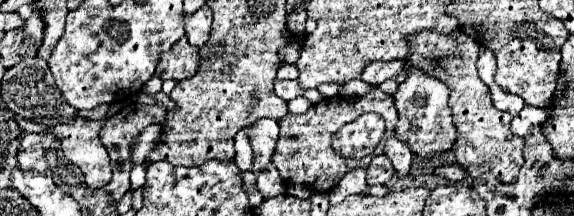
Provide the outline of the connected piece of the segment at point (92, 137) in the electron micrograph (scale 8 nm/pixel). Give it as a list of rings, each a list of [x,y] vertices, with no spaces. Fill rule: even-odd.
[[[16,116],[16,122],[18,122],[18,126],[20,126],[22,132],[52,132],[52,134],[56,134],[62,142],[66,142],[66,158],[82,170],[84,182],[86,182],[86,186],[90,186],[92,190],[106,186],[106,184],[110,182],[110,178],[112,178],[108,152],[106,152],[106,148],[102,146],[102,142],[100,142],[100,138],[98,138],[98,132],[100,132],[104,120],[106,120],[106,118],[102,118],[102,120],[74,118],[70,124],[58,124],[58,126],[54,126],[54,128],[46,128],[46,126],[42,126],[42,124],[36,124],[36,122],[30,122],[30,120],[24,120],[24,118],[18,118],[18,116]]]

